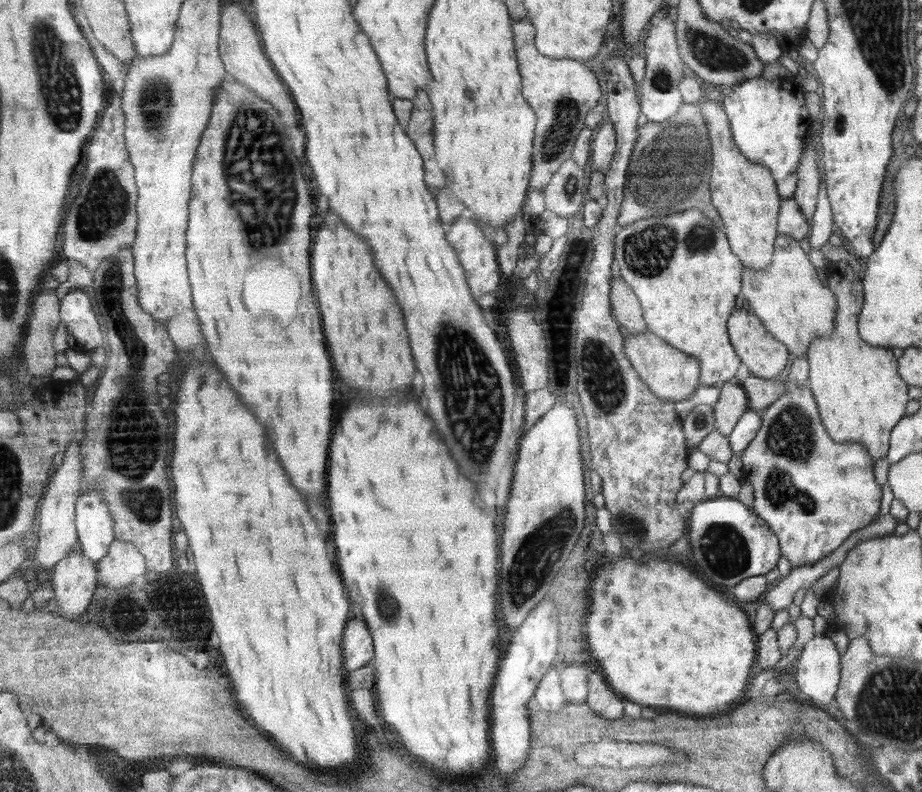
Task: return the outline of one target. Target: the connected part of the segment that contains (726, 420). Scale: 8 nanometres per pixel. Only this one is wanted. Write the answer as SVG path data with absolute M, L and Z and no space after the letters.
M725 382L720 386L718 400L712 407L716 413L717 432L726 437L748 409L744 391L734 382Z

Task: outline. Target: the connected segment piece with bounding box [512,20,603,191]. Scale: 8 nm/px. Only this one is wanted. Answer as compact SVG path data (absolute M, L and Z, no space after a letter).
M529 20L512 22L516 53L520 64L525 98L537 112L537 140L534 148L534 167L531 188L543 191L553 175L567 160L572 159L576 140L586 127L586 118L603 98L599 80L582 61L555 59L545 56L536 47L536 26Z

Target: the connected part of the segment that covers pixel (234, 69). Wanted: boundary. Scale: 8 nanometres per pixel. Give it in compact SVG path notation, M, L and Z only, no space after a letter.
M231 3L223 8L221 16L221 32L220 32L220 53L224 61L227 72L239 82L246 84L257 95L267 100L269 104L273 104L287 126L297 126L301 120L301 112L297 108L297 104L293 102L293 96L289 94L287 86L283 84L283 80L279 78L279 73L275 72L274 64L271 59L265 56L261 40L257 36L257 30L253 28L253 22L245 16L243 7L238 3Z

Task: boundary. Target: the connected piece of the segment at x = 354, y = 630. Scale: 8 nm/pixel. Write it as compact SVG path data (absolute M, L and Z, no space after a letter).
M354 618L344 632L344 668L347 672L359 670L373 663L374 639L366 619Z

